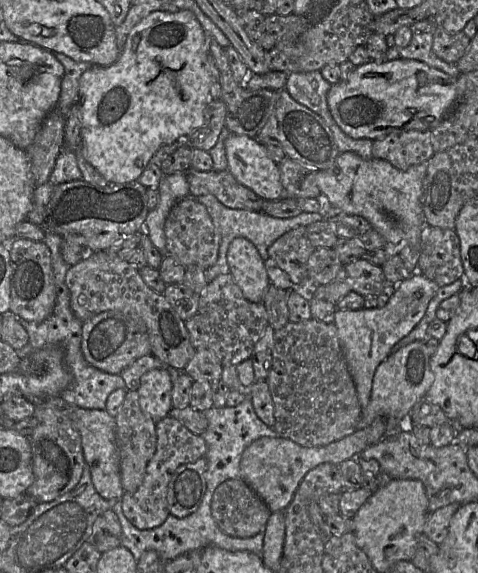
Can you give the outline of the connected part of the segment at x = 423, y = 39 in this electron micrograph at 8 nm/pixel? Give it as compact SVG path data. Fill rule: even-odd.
M415 32L408 46L404 48L389 47L386 60L414 59L441 70L450 76L457 77L460 74L457 64L447 63L434 53L432 49L433 39L432 32Z

